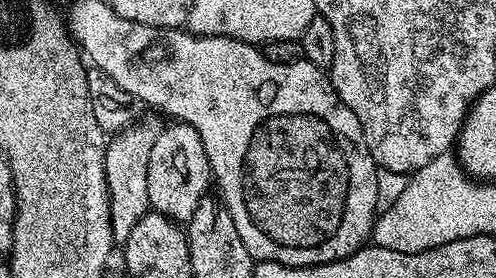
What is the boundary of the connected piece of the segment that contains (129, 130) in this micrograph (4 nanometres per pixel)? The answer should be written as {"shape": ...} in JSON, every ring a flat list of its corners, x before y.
{"shape":[[145,113,140,118,116,132,107,142,104,155,104,179,107,181,109,216,112,235,116,244,123,245,139,217,150,210,147,197,147,164,151,159,152,146,163,130,162,116]]}

